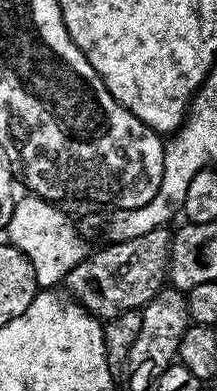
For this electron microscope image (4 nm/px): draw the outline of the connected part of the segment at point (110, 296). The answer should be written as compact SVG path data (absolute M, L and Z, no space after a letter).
M154 227L151 231L139 233L130 241L113 241L106 249L101 249L98 253L90 252L75 267L71 267L71 271L63 279L64 288L72 300L102 322L109 321L115 315L123 315L123 311L142 310L148 301L155 299L159 290L166 288L169 276L169 249L172 246L173 233L165 230L165 227Z

